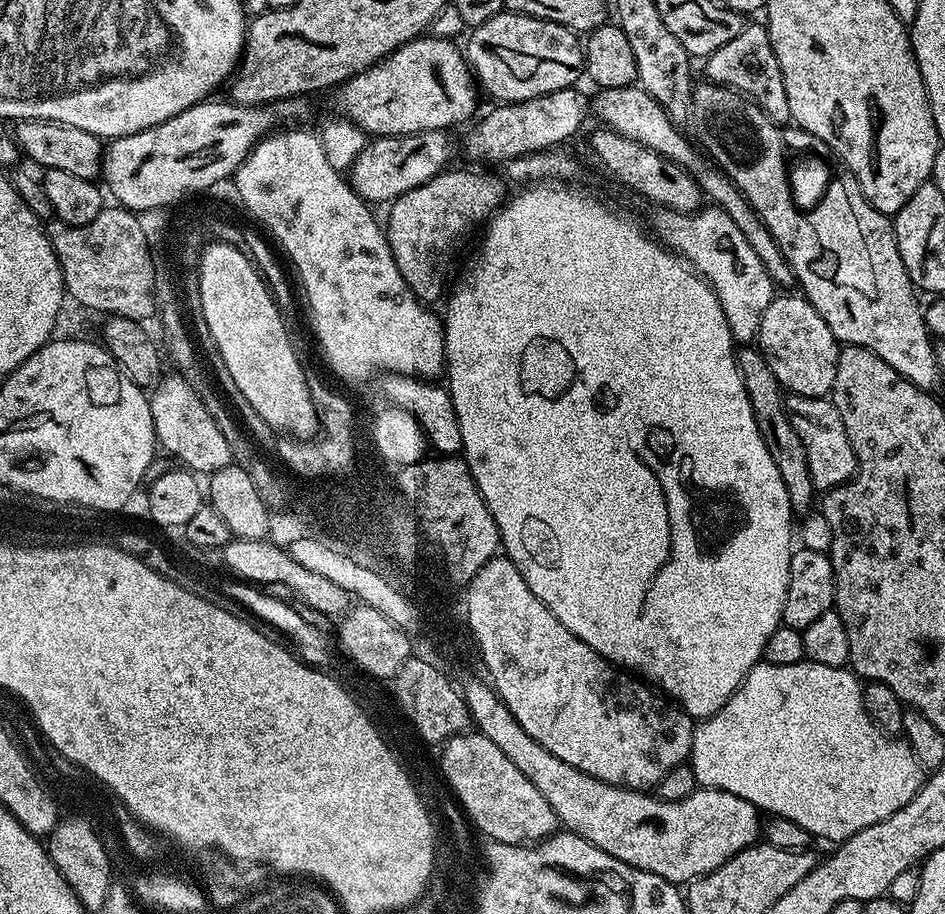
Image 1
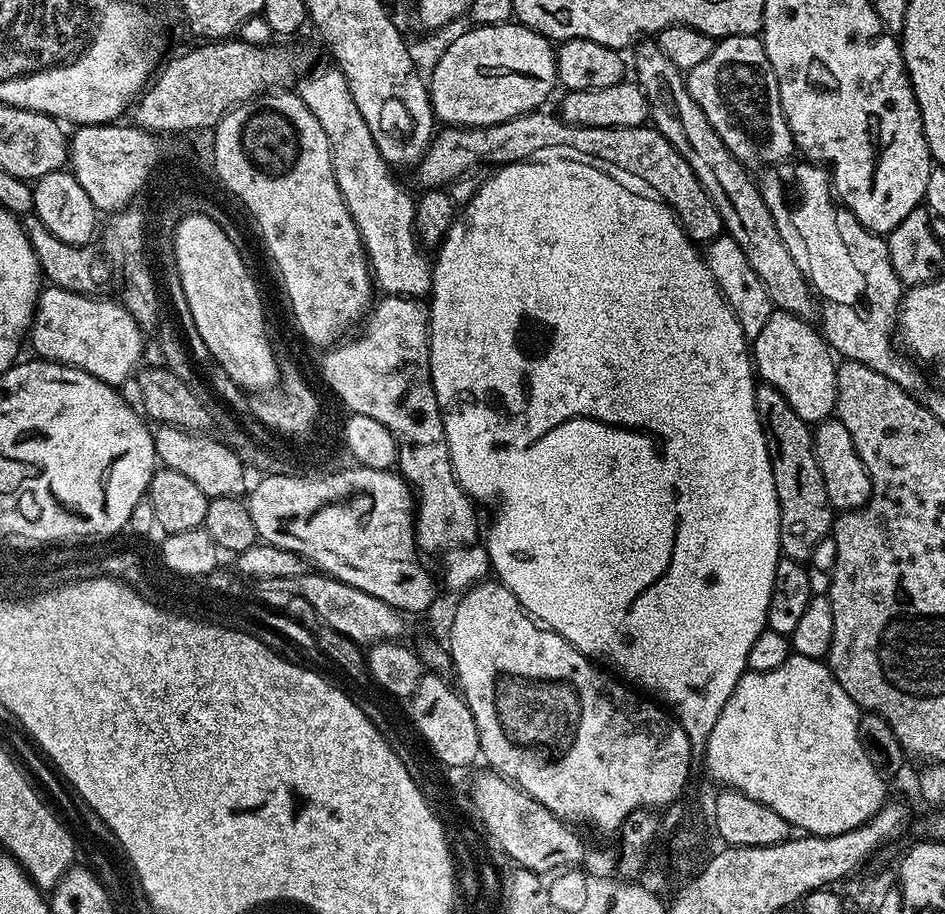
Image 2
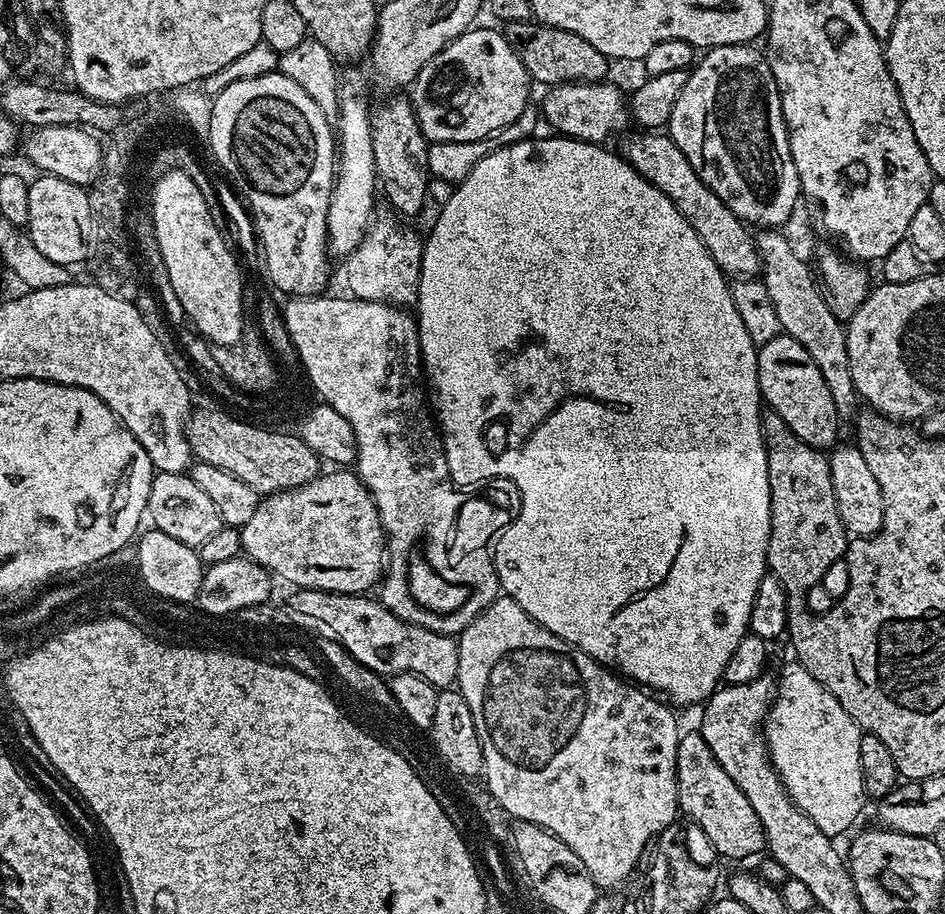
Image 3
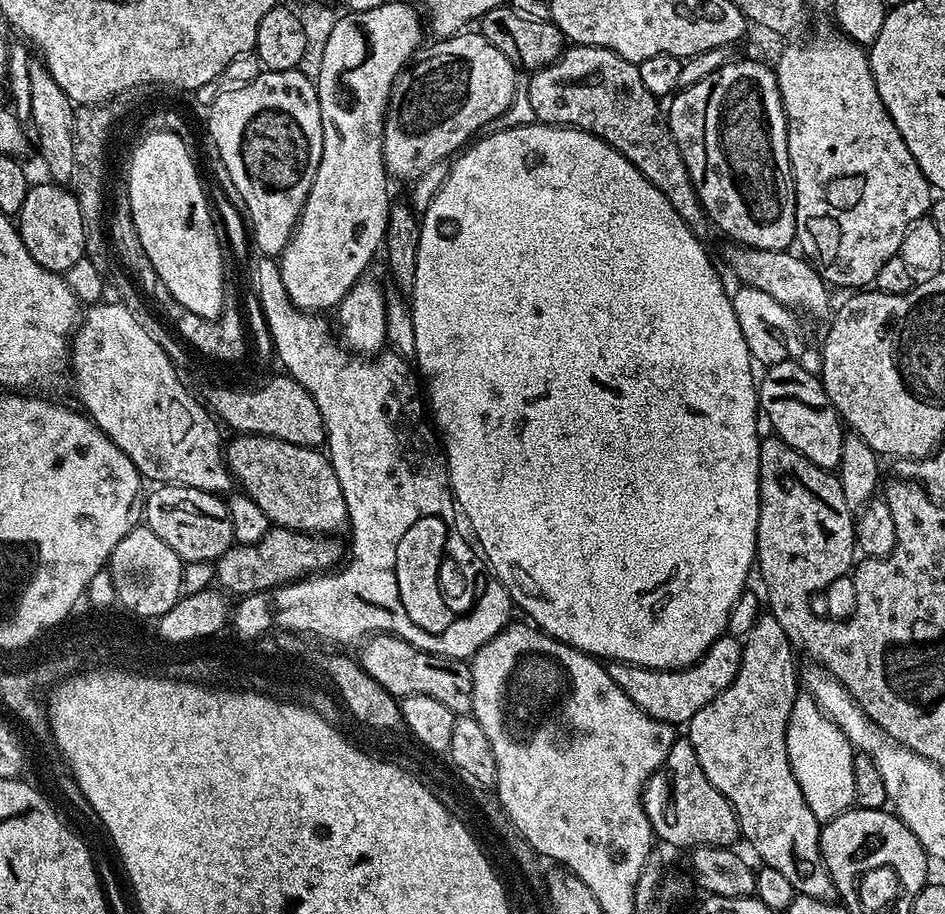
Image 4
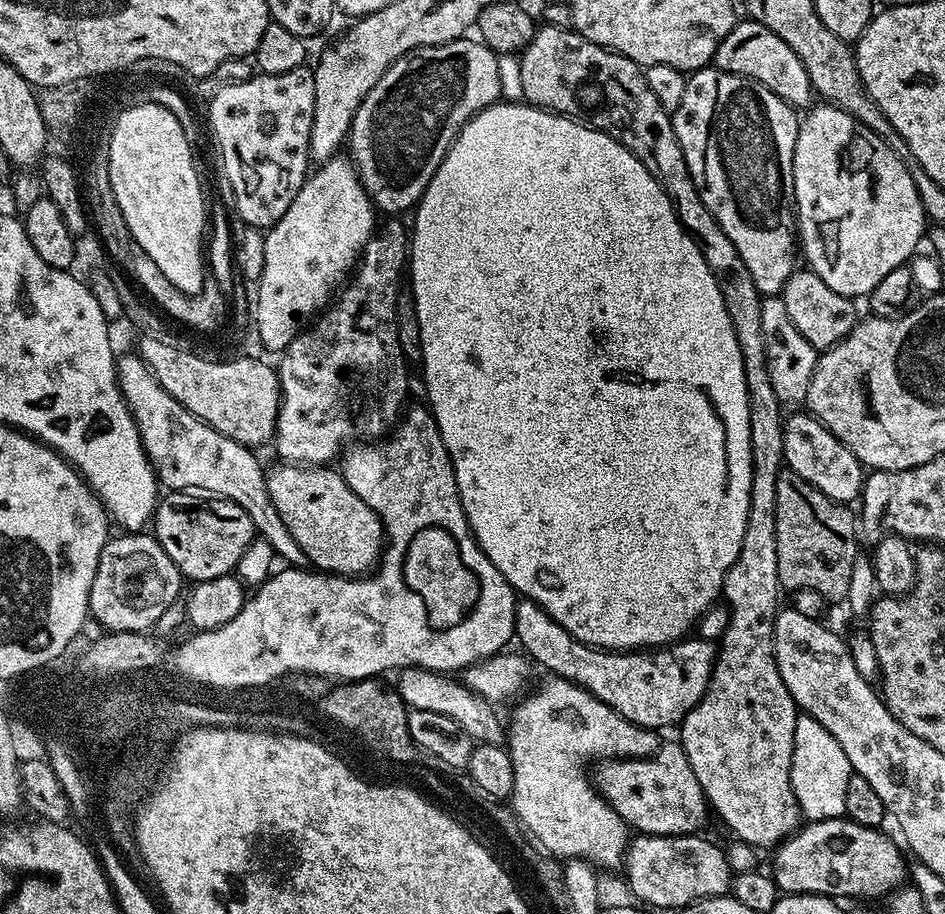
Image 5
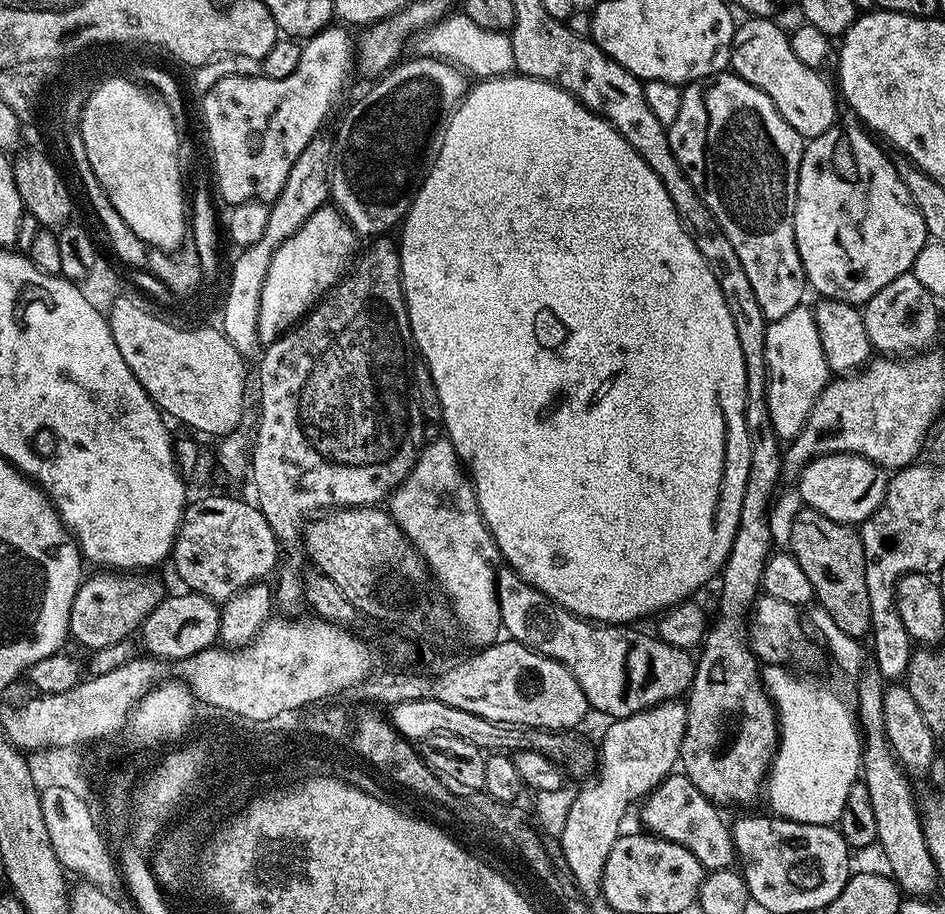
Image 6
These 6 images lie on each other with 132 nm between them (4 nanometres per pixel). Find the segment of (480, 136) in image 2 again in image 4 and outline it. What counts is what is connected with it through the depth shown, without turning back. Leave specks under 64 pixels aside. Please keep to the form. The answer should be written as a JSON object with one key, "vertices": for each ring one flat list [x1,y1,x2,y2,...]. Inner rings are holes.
{"vertices":[[743,246,728,247,732,248,725,250,724,260,732,267,732,272,740,279,741,285,749,284,754,286,754,290,763,290,765,294,770,294,770,298,775,298,777,302,782,302,782,306,797,313,809,312,812,316,826,315,825,317,829,315,829,285,803,255,792,250,775,252]]}

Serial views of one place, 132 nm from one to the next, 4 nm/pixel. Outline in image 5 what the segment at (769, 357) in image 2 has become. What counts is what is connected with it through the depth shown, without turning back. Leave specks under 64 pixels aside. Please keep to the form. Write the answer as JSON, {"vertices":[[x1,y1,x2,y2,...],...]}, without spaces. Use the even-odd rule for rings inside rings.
{"vertices":[[801,410,785,419,784,462,787,471,798,474,798,478,806,478,810,486,822,490,826,498,836,501,837,504,848,504,852,500,861,499,866,479,864,465,841,440,830,434,830,430,821,420,807,411]]}

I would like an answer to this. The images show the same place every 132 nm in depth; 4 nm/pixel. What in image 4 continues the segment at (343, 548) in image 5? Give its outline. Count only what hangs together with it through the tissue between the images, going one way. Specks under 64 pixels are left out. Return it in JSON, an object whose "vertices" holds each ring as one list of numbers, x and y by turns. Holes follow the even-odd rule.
{"vertices":[[236,434,231,437,232,441,226,444,226,463,228,471,232,474,232,479,250,498,254,498,254,502,258,502,258,510,262,510,262,514,266,514,269,525,278,528,289,528,295,532,310,532,313,534,336,534,340,527,348,524,348,511,346,510,346,502,342,498,342,486,338,486,338,474,334,474,332,469,332,461,328,459,323,451,315,448,303,448,297,444,290,442,282,442,278,438,270,438,269,436,250,436,247,434]]}

